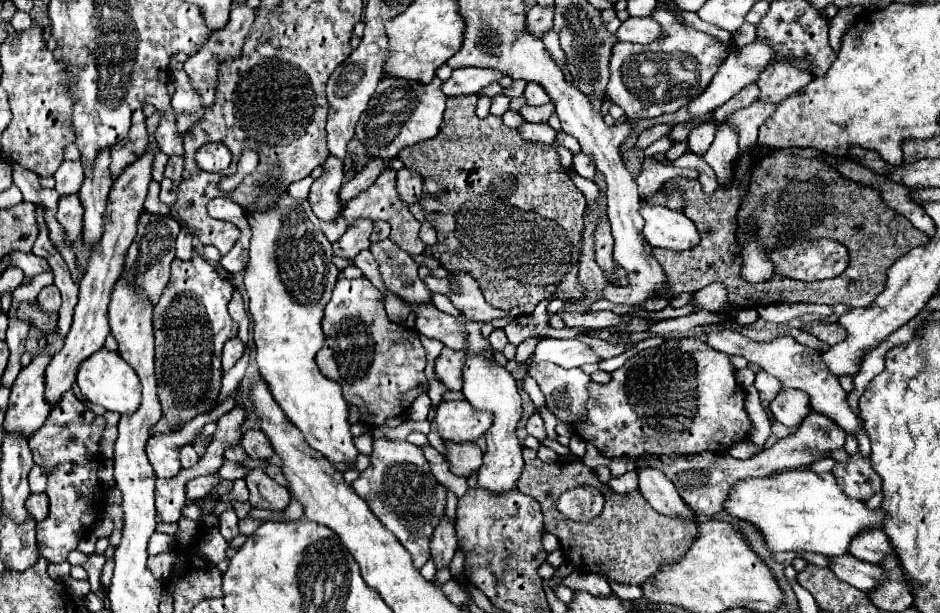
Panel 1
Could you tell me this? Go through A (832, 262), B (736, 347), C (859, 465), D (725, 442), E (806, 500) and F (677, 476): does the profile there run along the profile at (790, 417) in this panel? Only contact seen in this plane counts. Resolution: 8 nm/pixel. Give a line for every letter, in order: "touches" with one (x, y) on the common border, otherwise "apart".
A: apart
B: touches (803, 391)
C: apart
D: apart
E: apart
F: touches (805, 418)

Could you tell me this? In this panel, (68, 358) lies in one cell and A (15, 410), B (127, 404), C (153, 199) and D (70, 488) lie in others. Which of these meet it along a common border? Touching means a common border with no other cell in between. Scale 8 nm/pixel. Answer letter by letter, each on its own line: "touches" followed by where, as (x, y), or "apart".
A: touches (45, 382)
B: touches (83, 361)
C: touches (146, 194)
D: touches (61, 396)

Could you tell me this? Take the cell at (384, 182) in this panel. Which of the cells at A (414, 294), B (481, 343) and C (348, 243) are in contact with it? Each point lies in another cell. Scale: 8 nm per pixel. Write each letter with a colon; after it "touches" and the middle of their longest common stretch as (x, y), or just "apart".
A: touches (400, 247)
B: apart
C: touches (360, 217)

